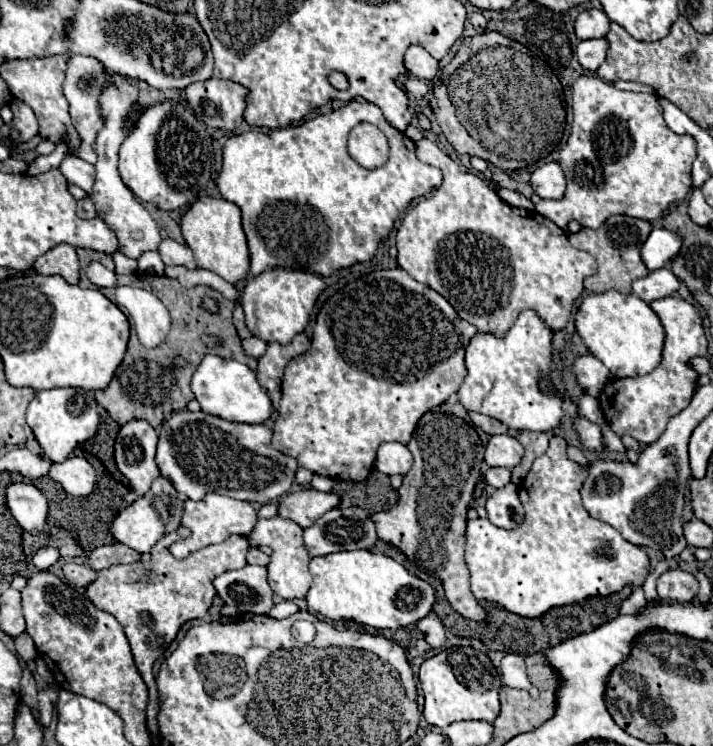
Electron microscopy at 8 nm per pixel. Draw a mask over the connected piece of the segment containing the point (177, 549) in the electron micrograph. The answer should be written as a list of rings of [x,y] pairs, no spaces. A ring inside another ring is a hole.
[[[210,492],[206,494],[206,498],[202,498],[200,502],[194,502],[194,500],[186,500],[184,502],[184,510],[182,510],[182,526],[190,528],[190,538],[184,538],[184,540],[178,540],[170,546],[170,554],[174,554],[174,558],[182,560],[186,558],[188,554],[196,552],[196,550],[202,550],[204,546],[210,546],[210,544],[218,544],[218,542],[224,542],[226,538],[238,534],[238,536],[250,536],[252,528],[256,526],[256,510],[250,502],[242,502],[242,500],[234,500],[234,498],[228,498],[228,496],[220,496],[216,492]]]

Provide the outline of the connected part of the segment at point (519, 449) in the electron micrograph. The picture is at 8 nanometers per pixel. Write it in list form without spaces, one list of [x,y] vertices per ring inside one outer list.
[[[502,434],[502,436],[490,438],[484,460],[488,462],[488,466],[514,468],[516,464],[520,464],[522,456],[524,456],[524,446],[514,436]]]

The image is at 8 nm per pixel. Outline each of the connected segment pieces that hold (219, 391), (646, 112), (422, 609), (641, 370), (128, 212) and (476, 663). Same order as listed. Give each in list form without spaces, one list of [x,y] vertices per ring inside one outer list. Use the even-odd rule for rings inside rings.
[[[206,354],[192,376],[192,392],[202,406],[202,412],[220,416],[230,422],[262,424],[272,414],[272,404],[264,388],[256,382],[256,374],[242,362],[224,360],[214,354]]]
[[[580,76],[574,86],[574,120],[572,132],[566,146],[560,150],[560,168],[566,176],[568,190],[562,200],[552,204],[540,202],[536,212],[564,228],[570,220],[576,220],[580,226],[598,228],[612,214],[624,214],[642,220],[662,218],[672,202],[682,202],[692,192],[692,162],[696,158],[694,138],[690,134],[674,134],[664,118],[662,108],[656,98],[640,92],[622,92],[616,90],[610,82],[598,76]]]
[[[368,550],[336,552],[310,560],[312,586],[306,594],[308,608],[330,620],[354,620],[372,628],[400,628],[424,618],[434,604],[434,590],[428,582],[410,574],[388,556]]]
[[[608,290],[604,294],[590,294],[582,300],[576,314],[576,330],[588,350],[604,362],[612,378],[642,376],[654,370],[662,360],[664,326],[656,312],[636,294],[620,294]]]
[[[106,70],[106,76],[108,76],[108,86],[102,90],[100,100],[98,100],[104,128],[98,132],[98,138],[94,144],[94,148],[98,152],[98,162],[96,162],[96,184],[94,184],[92,200],[98,210],[98,216],[116,232],[116,236],[120,240],[120,252],[126,254],[128,258],[140,258],[146,250],[158,252],[162,236],[160,236],[158,226],[152,220],[152,216],[142,208],[142,204],[132,196],[132,192],[120,180],[120,174],[116,168],[118,166],[118,148],[126,138],[126,126],[130,122],[130,114],[138,108],[140,90],[130,78],[126,78],[122,74],[114,74],[114,72]]]
[[[472,646],[446,648],[440,654],[428,658],[420,666],[420,684],[424,690],[424,718],[436,728],[444,728],[458,720],[482,720],[494,722],[500,712],[498,690],[500,676],[490,658]]]

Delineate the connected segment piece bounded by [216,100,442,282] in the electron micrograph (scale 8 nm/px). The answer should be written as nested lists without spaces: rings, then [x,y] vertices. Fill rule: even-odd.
[[[352,100],[330,114],[316,116],[314,120],[308,120],[300,126],[286,126],[276,130],[252,128],[248,132],[230,136],[224,144],[222,170],[216,180],[222,198],[238,204],[242,210],[242,226],[250,248],[250,270],[244,282],[258,276],[266,268],[276,266],[330,276],[334,270],[372,260],[380,240],[390,234],[400,212],[414,198],[424,196],[440,184],[442,172],[434,166],[422,164],[416,158],[414,142],[404,132],[392,128],[376,104],[358,100]],[[360,122],[376,124],[388,136],[390,160],[384,166],[368,170],[354,162],[354,158],[348,154],[346,138]]]

